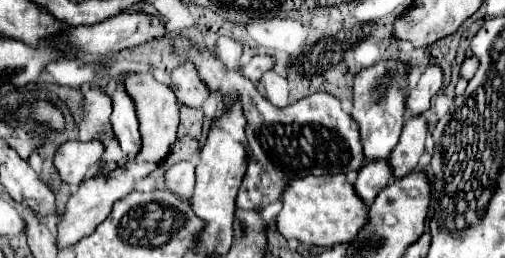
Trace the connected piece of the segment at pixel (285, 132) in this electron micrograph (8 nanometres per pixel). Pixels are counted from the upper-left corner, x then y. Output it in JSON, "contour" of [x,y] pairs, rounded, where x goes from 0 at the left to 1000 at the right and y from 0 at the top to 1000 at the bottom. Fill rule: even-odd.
{"contour":[[[350,136],[343,198],[347,213],[366,221],[374,244],[386,252],[398,314],[410,329],[414,353],[438,360],[446,422],[453,422],[465,391],[473,391],[481,415],[481,446],[489,461],[485,523],[493,585],[489,663],[469,756],[473,810],[501,810],[517,826],[533,787],[549,771],[568,694],[576,686],[659,678],[703,663],[715,647],[719,585],[707,477],[675,422],[671,384],[663,384],[659,368],[624,360],[552,422],[537,407],[473,275],[453,275],[426,213],[406,221],[406,205],[370,143]]]}

